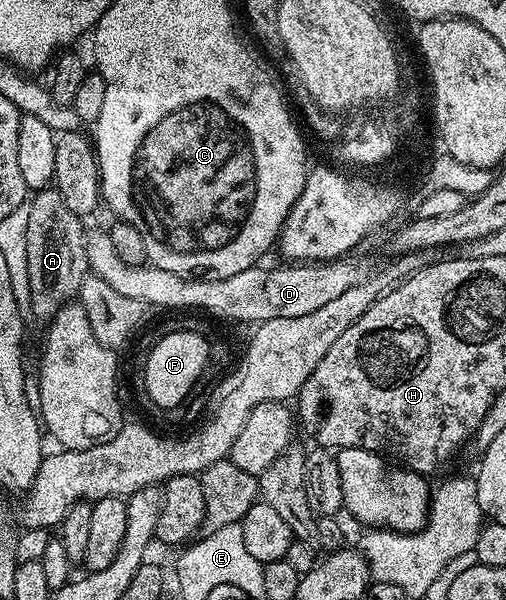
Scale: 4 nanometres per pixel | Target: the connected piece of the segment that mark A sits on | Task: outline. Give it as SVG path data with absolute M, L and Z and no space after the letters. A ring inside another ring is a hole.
M57 187L37 189L29 197L28 226L27 226L27 256L28 256L28 286L30 287L30 313L43 322L53 320L54 315L77 297L82 280L90 272L88 250L86 249L87 229L82 229L83 217L72 214L67 203L59 194Z

